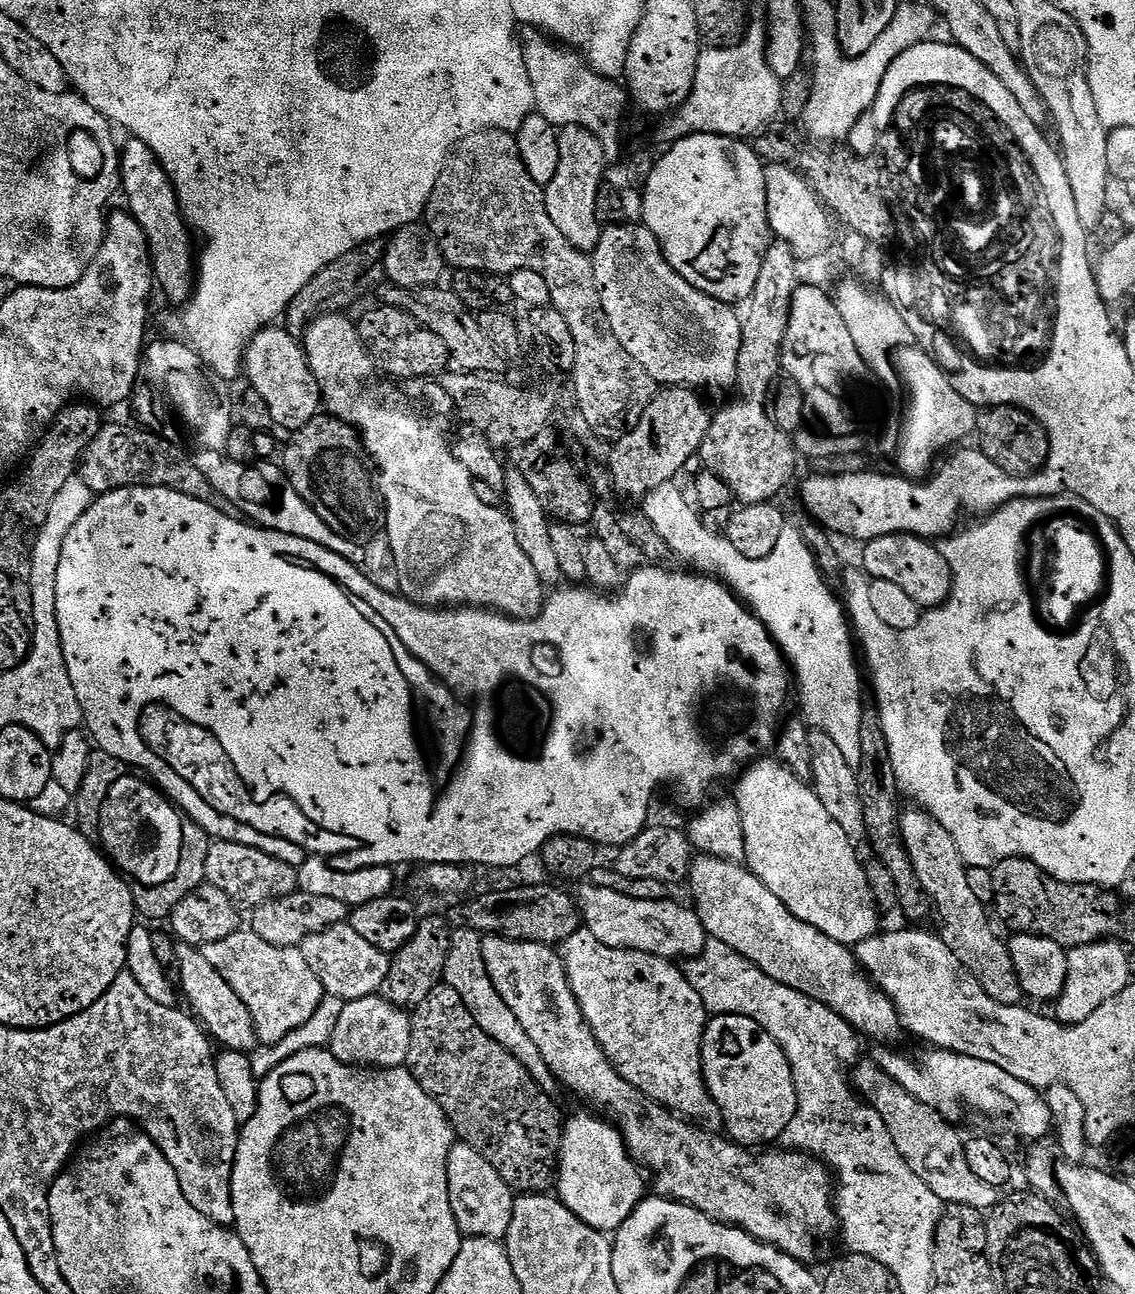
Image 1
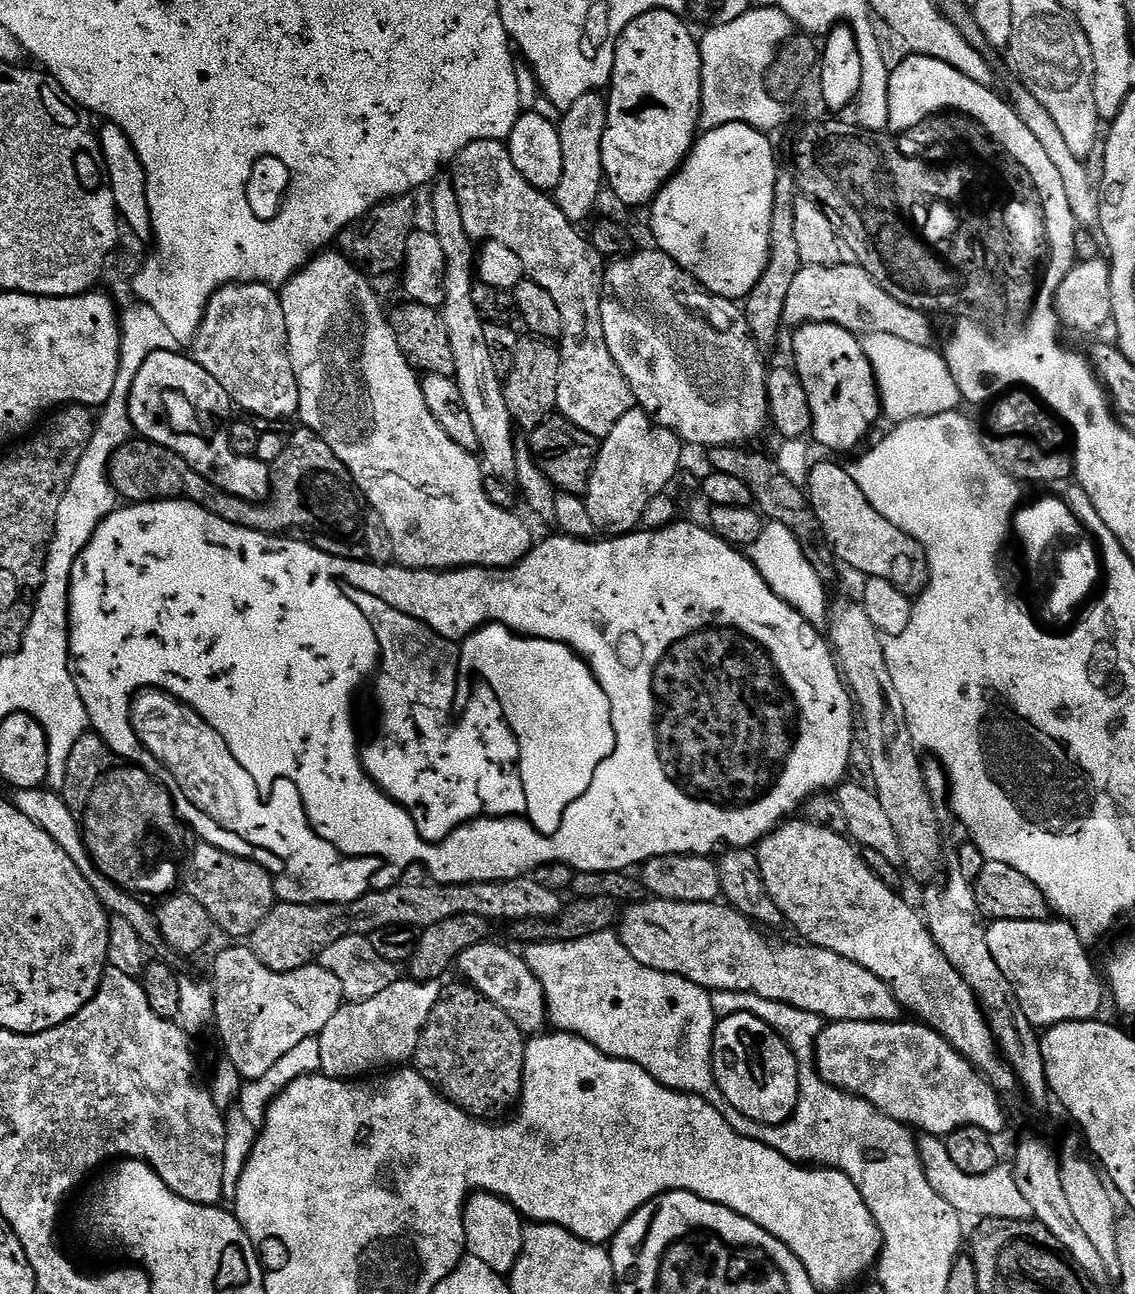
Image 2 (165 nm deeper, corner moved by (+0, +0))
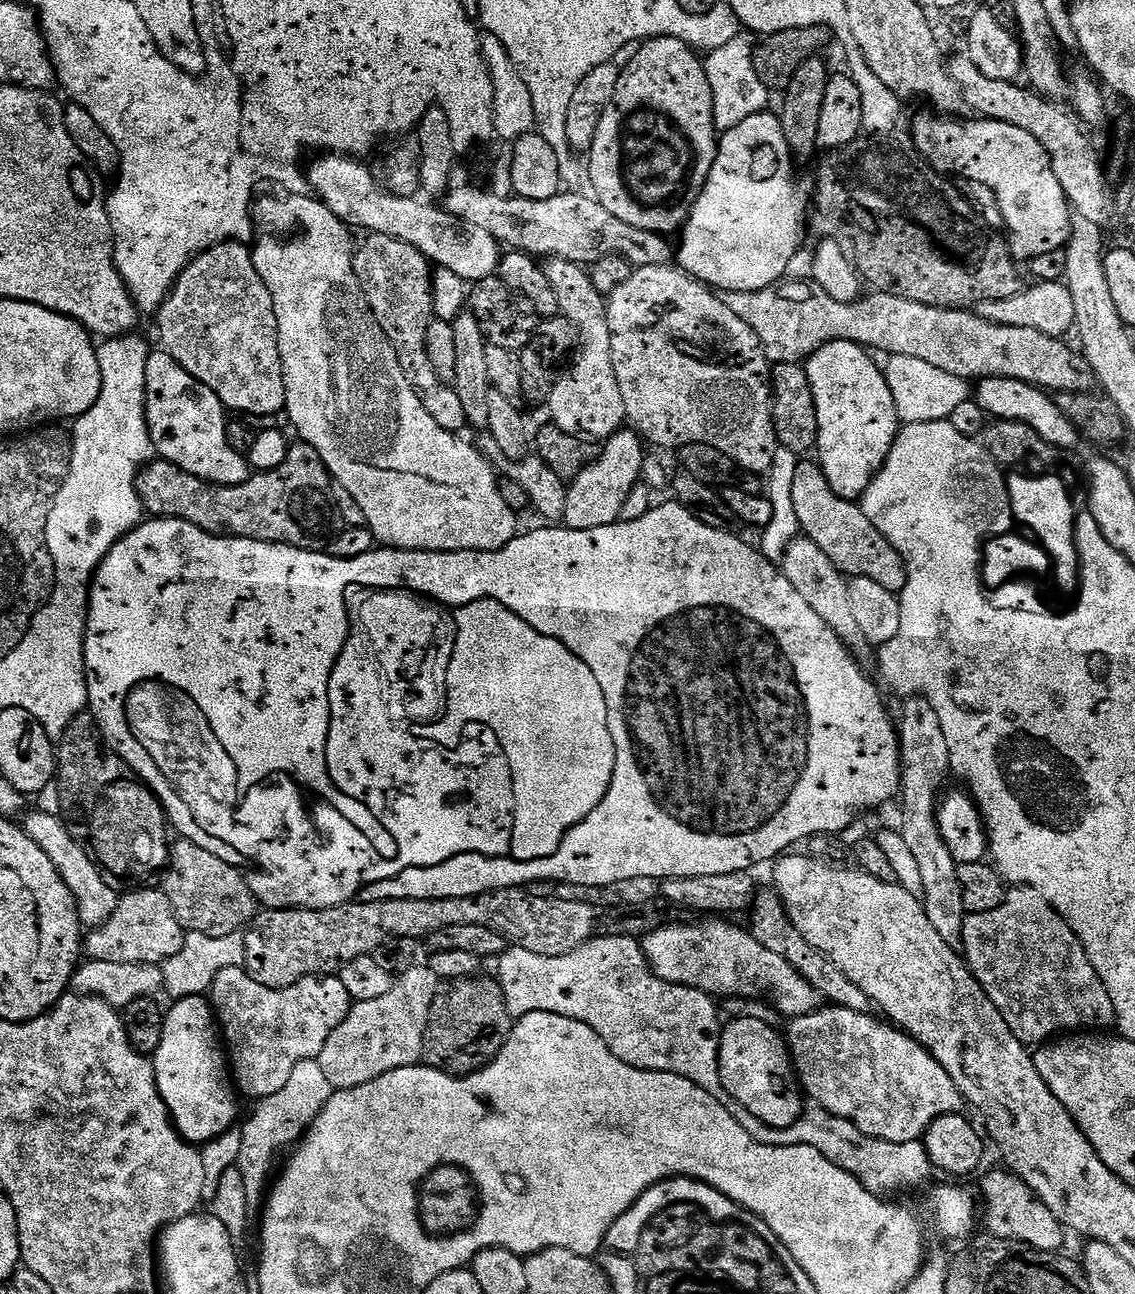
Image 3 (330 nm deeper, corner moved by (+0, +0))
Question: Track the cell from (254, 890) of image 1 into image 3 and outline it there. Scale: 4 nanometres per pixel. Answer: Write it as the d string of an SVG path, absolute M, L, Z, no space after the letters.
M183 838L177 841L170 848L162 891L170 898L178 922L188 932L210 936L230 935L247 929L258 911L249 877L244 877L237 865L218 858L218 854L210 854L210 850L202 850L202 846Z

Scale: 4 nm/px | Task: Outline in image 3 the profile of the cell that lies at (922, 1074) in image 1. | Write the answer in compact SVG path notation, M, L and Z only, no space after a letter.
M821 1006L810 1014L791 1017L786 1043L792 1053L796 1079L800 1081L803 1095L813 1105L849 1120L870 1138L903 1144L920 1140L938 1118L955 1112L963 1113L966 1101L958 1086L954 1086L954 1078L942 1070L939 1062L915 1038L887 1019L872 1015L839 1006Z

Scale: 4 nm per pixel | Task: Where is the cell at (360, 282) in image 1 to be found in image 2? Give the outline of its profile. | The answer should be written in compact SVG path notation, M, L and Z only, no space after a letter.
M411 195L393 196L392 199L368 211L364 219L355 220L349 228L340 233L339 247L365 273L376 277L382 275L383 272L392 272L395 268L397 271L403 265L406 258L406 242L410 242L410 234L418 228L416 204L412 199Z

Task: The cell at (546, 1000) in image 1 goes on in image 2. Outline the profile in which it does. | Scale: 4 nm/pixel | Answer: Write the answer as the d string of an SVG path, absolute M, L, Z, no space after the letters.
M485 942L470 946L458 961L458 972L465 981L473 988L478 989L490 1002L494 1002L519 1027L525 1034L540 1034L545 1031L548 1017L548 1003L544 997L544 991L540 985L540 980L530 970L530 966L524 961L523 955L511 952L508 948L503 948L500 944Z

